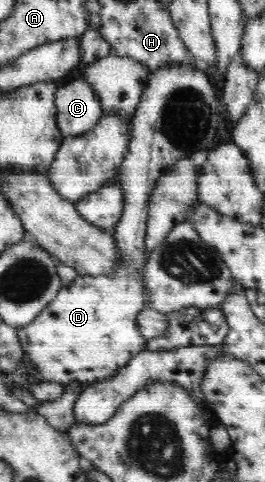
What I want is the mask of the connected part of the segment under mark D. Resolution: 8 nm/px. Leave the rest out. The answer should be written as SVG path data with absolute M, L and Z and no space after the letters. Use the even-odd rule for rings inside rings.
M193 59L182 63L166 64L153 72L143 90L140 107L130 125L130 138L118 171L118 185L121 186L124 209L112 235L118 252L118 265L102 275L77 275L73 282L61 287L57 296L28 325L16 327L24 352L22 367L26 376L38 382L56 382L64 386L77 384L79 389L111 380L121 368L129 364L144 350L146 338L141 335L136 323L139 312L145 305L144 266L148 259L145 246L146 224L150 196L157 187L157 180L174 162L190 157L199 150L211 150L217 124L219 124L218 100L209 78Z

